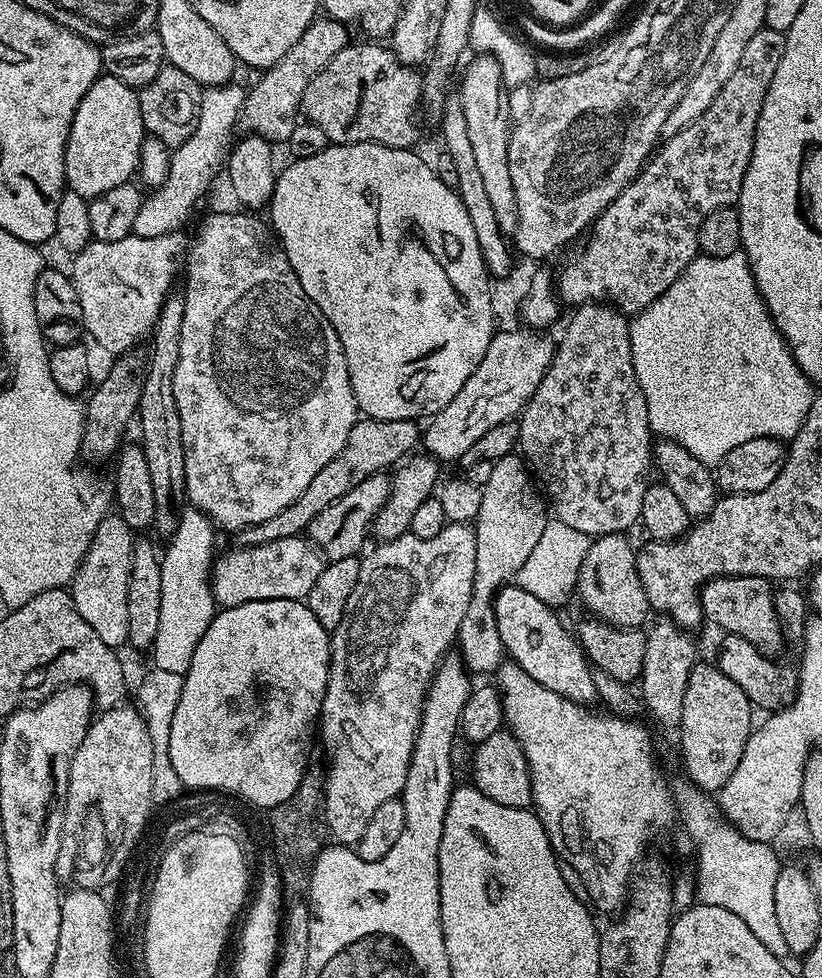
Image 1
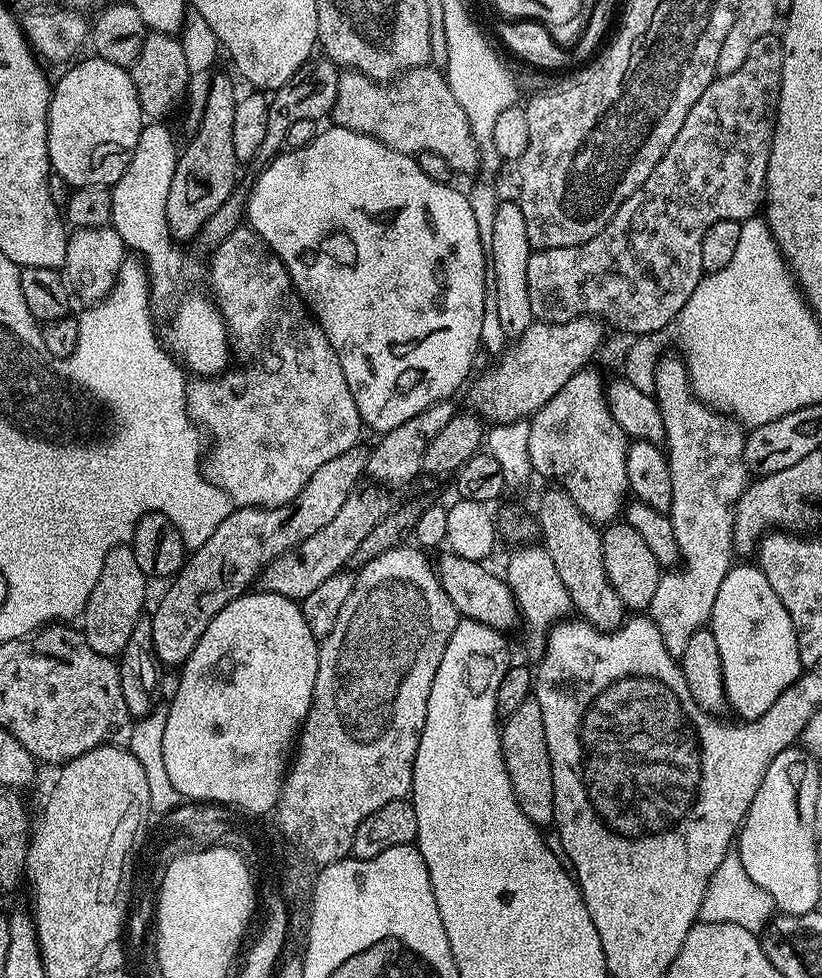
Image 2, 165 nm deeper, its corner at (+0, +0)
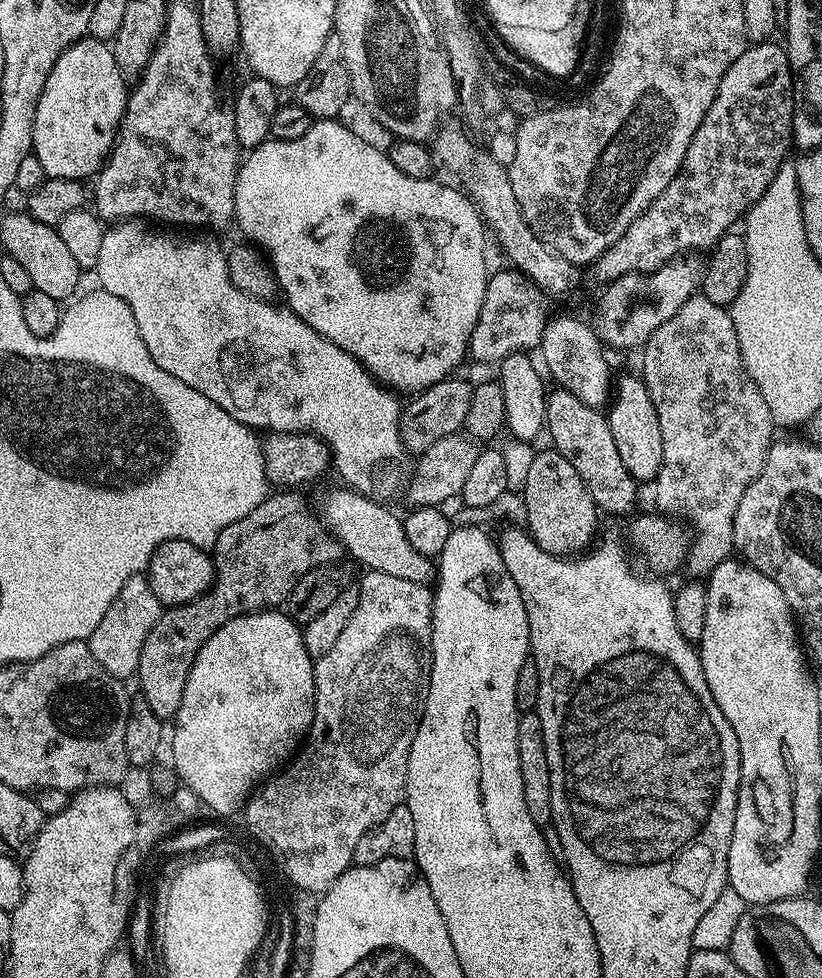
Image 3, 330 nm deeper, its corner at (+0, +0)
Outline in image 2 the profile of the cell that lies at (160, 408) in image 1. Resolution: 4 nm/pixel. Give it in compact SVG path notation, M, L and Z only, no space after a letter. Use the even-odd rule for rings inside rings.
M213 73L208 83L203 116L192 134L192 140L177 157L175 172L166 198L166 222L173 240L193 241L206 219L237 191L234 154L234 110L238 99L237 81L224 74Z

